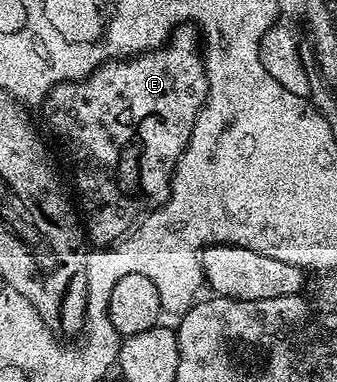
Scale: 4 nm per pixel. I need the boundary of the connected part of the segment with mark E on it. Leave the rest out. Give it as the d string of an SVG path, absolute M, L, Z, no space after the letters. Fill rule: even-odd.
M180 24L156 50L105 62L87 77L77 82L62 82L47 93L41 113L47 117L52 132L59 137L75 169L73 190L81 207L81 221L88 239L96 247L110 247L140 219L167 203L175 165L187 150L189 138L193 136L193 124L197 124L197 116L206 99L207 69L203 67L201 34L191 24Z

